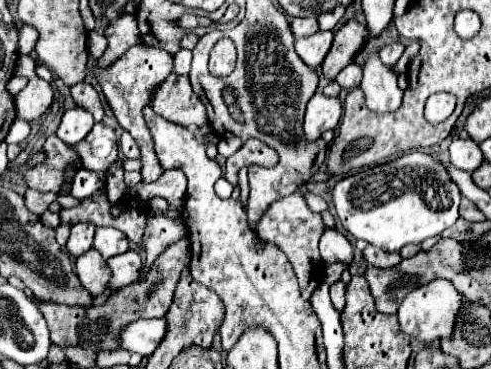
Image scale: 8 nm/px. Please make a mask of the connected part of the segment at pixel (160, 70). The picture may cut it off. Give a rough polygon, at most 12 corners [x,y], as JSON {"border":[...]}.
{"border":[[131,47],[97,71],[123,129],[141,151],[145,183],[157,181],[151,133],[141,109],[173,71],[159,47]]}

